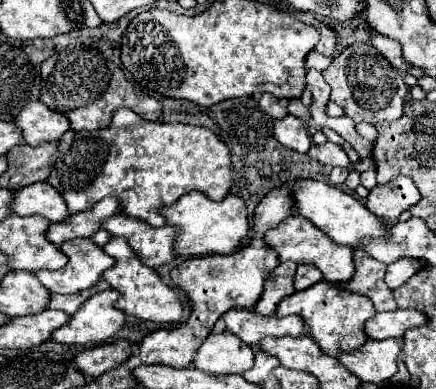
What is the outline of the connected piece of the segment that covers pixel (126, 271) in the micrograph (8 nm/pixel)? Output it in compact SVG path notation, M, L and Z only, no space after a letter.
M111 237L103 245L103 251L115 259L115 265L109 267L107 271L103 271L103 279L111 285L111 289L115 289L121 295L115 303L115 307L119 311L123 311L125 315L135 315L139 319L147 319L147 321L167 321L167 323L181 321L183 303L181 303L179 295L161 281L161 277L155 273L155 269L151 269L139 261L139 257L129 249L129 245L123 237Z

